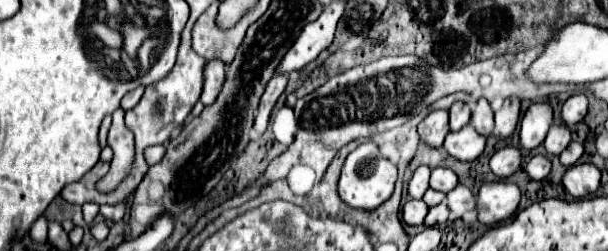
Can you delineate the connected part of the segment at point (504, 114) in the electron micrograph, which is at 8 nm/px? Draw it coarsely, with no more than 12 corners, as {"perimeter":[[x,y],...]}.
{"perimeter":[[511,97],[495,111],[493,137],[513,135],[521,101]]}

